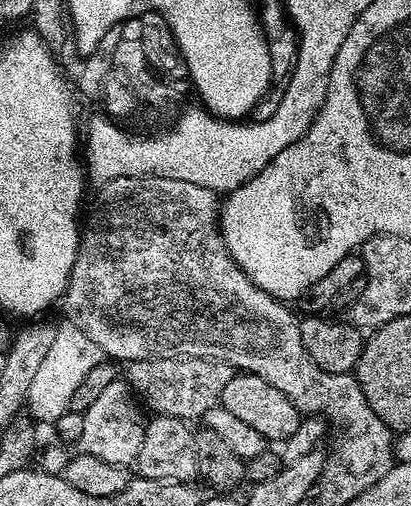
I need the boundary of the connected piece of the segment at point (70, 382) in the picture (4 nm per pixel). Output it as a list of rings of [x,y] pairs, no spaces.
[[[69,324],[59,325],[52,348],[41,361],[40,368],[37,369],[36,376],[33,377],[32,384],[27,390],[25,409],[29,417],[38,424],[41,422],[56,424],[60,416],[71,413],[70,405],[76,388],[80,388],[84,376],[88,376],[88,372],[92,372],[92,368],[96,368],[103,361],[102,350],[96,348],[95,342],[89,336],[84,336],[80,328]]]

